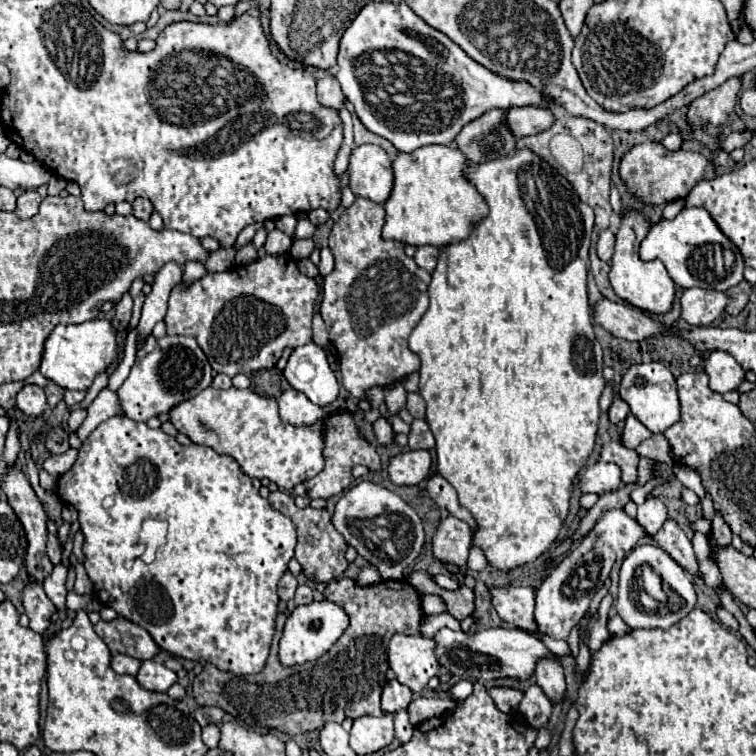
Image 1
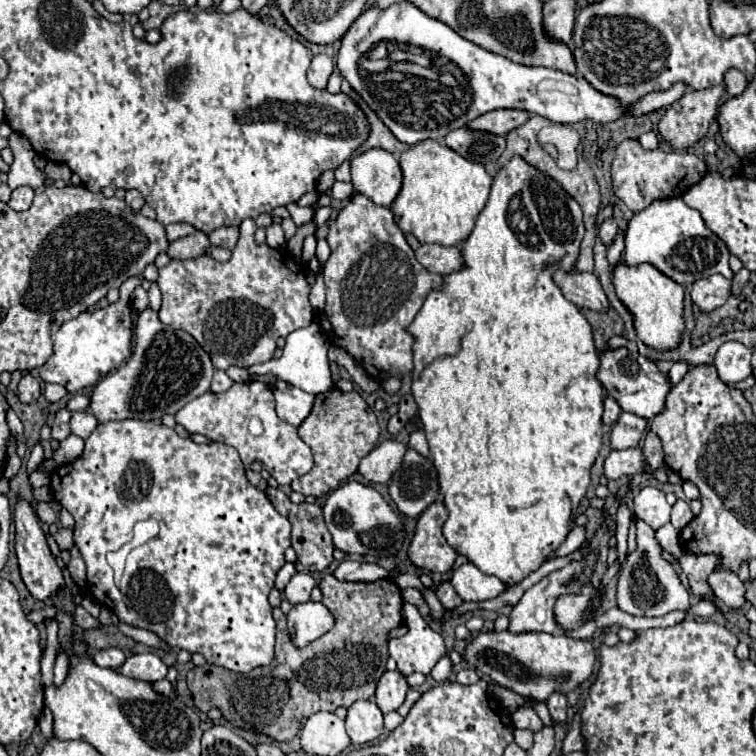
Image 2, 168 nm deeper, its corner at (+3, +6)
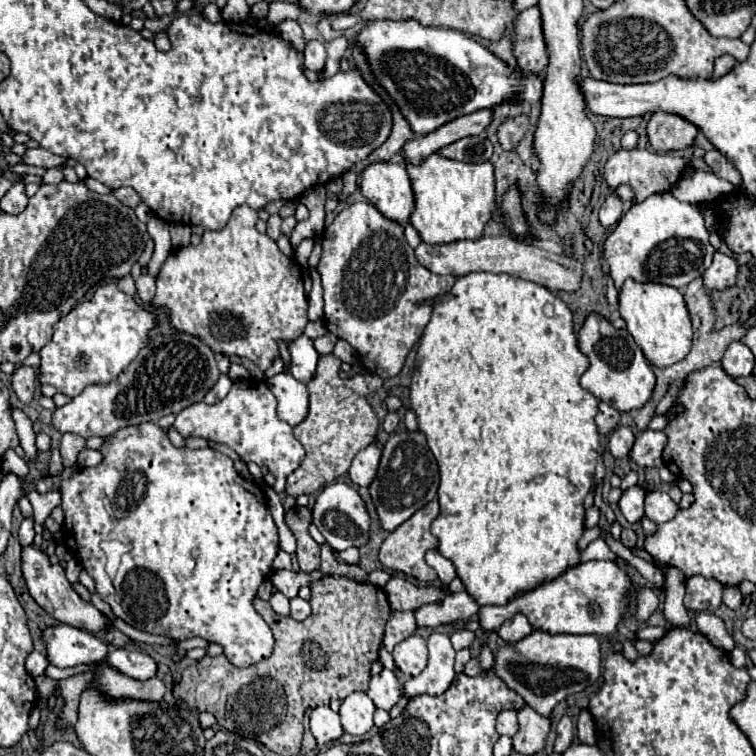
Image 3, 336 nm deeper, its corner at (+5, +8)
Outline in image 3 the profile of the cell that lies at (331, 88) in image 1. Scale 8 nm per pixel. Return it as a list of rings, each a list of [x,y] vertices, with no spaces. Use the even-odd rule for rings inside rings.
[[[311,40],[305,44],[305,68],[311,72],[321,72],[325,66],[325,46],[317,40]]]

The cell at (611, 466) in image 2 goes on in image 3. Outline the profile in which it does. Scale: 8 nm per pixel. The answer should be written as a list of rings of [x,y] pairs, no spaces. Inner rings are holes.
[[[645,430],[643,434],[637,436],[633,448],[631,448],[631,460],[639,466],[639,468],[649,468],[649,466],[661,466],[661,452],[665,446],[665,434],[663,432],[653,432],[653,430]]]

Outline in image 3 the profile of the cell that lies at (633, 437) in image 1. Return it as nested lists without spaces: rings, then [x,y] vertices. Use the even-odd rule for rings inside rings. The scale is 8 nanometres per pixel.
[[[617,426],[609,434],[609,450],[615,458],[625,458],[629,454],[633,442],[635,442],[635,434],[633,434],[631,426]]]

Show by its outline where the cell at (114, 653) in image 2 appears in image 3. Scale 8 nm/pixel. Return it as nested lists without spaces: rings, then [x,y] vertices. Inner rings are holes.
[[[59,624],[43,632],[47,658],[57,668],[71,668],[77,664],[103,662],[107,658],[107,644],[91,632]]]

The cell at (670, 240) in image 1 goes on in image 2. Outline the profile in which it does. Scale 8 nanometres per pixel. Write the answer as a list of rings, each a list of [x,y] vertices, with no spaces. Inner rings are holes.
[[[679,196],[655,200],[645,210],[637,212],[625,230],[625,250],[623,262],[627,266],[651,264],[677,284],[689,286],[699,278],[711,274],[723,274],[733,278],[729,268],[729,250],[723,240],[719,240],[703,222],[697,210],[689,208]]]

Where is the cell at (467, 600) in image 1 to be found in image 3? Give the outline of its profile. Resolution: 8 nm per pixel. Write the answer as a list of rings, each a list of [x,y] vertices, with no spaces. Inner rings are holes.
[[[393,576],[385,586],[385,594],[393,610],[417,610],[423,604],[443,600],[449,590],[435,586],[417,586],[403,576]]]

